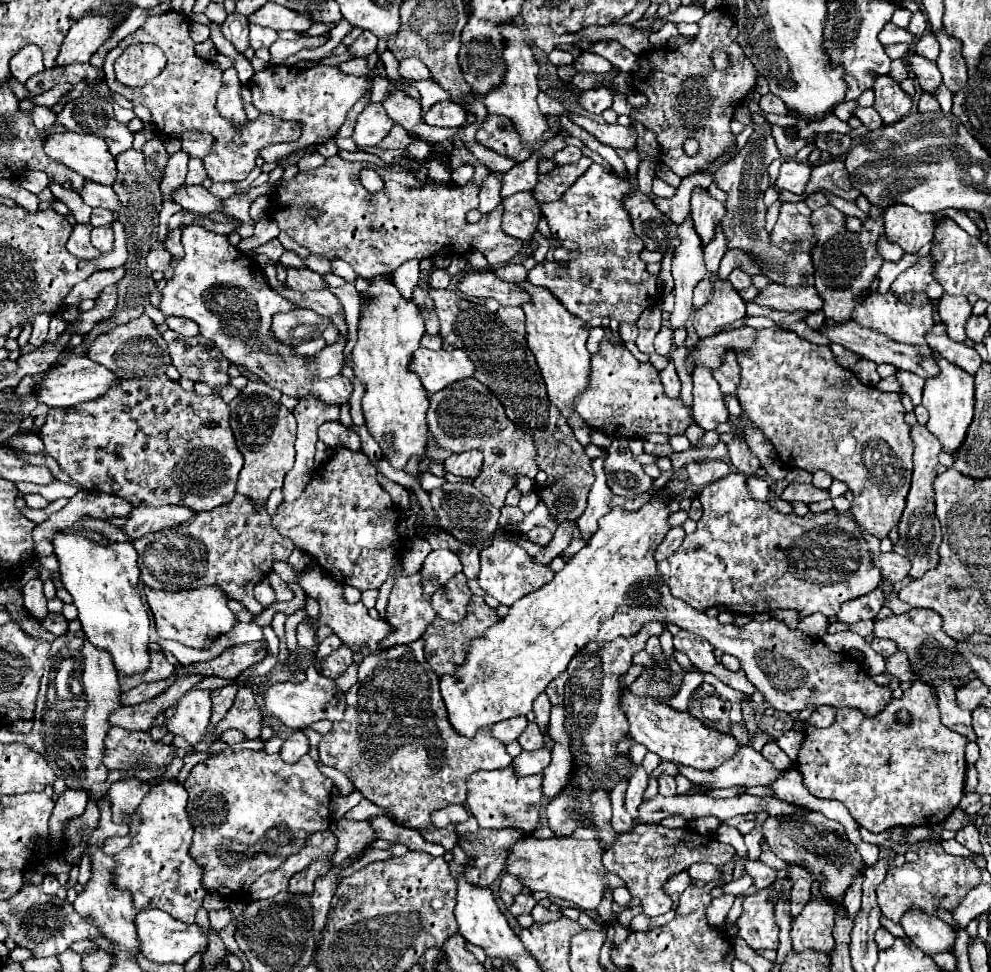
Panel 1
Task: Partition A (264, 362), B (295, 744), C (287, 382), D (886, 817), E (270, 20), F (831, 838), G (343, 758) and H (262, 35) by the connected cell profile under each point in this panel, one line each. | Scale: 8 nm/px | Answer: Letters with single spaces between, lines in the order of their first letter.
A C
B
D
E
F
G
H

